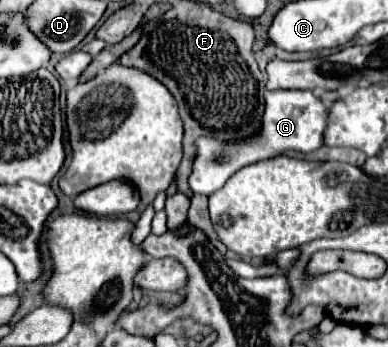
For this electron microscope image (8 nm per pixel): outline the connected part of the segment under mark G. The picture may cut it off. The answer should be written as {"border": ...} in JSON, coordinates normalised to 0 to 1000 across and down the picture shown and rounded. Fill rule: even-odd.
{"border":[[[688,259],[683,265],[683,323],[673,369],[626,403],[575,409],[549,392],[513,392],[503,403],[508,450],[497,461],[497,490],[487,507],[487,536],[503,559],[549,559],[559,553],[585,513],[595,513],[626,478],[642,478],[668,461],[709,455],[735,432],[807,438],[832,415],[832,375],[843,363],[843,311],[802,259]]]}

